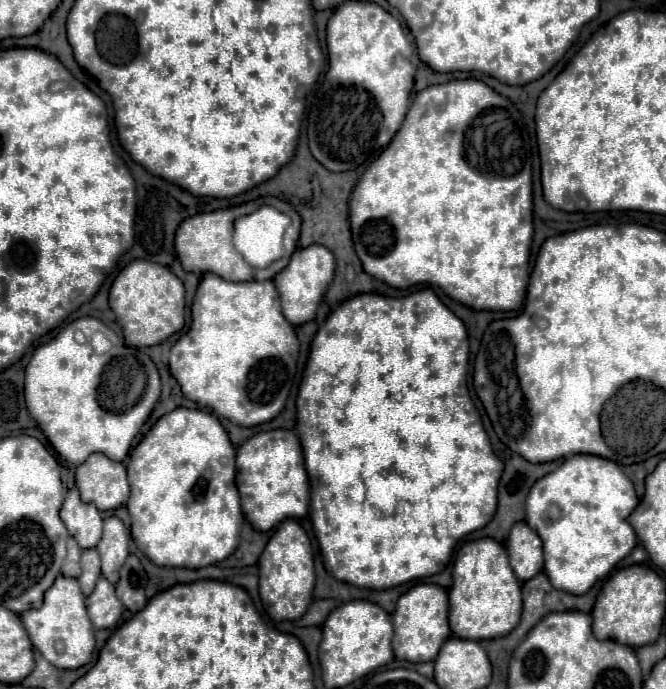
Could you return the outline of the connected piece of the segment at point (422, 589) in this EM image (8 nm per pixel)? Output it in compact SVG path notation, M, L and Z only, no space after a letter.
M416 584L414 588L410 588L406 594L398 598L396 610L392 614L392 624L394 624L392 650L398 660L406 660L406 662L434 660L440 646L450 636L446 590L436 584Z

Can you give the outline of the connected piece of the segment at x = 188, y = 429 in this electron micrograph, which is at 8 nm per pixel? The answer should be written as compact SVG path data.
M176 408L168 414L164 414L162 418L158 418L158 422L152 426L152 430L140 440L140 444L132 450L130 458L128 458L128 482L130 482L130 498L128 498L128 512L132 518L132 538L136 542L136 546L158 566L180 566L180 568L204 568L210 564L216 564L224 558L228 558L240 540L240 524L244 520L242 516L242 508L240 508L240 496L234 484L234 474L236 474L236 466L234 466L234 456L236 456L236 448L232 446L224 426L216 420L214 414L204 412L204 410L190 410L190 408Z

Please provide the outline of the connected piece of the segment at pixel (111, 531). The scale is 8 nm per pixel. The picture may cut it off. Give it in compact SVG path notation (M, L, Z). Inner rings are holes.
M110 516L104 520L102 538L96 546L102 558L102 576L108 578L112 584L118 582L118 570L128 556L128 532L120 518Z

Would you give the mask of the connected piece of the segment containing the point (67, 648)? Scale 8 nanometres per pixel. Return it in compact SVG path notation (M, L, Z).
M58 576L54 584L44 592L44 602L40 608L30 608L20 614L22 624L30 636L30 642L40 654L56 668L80 668L90 662L94 650L94 628L88 620L84 594L80 592L78 580L68 576Z

